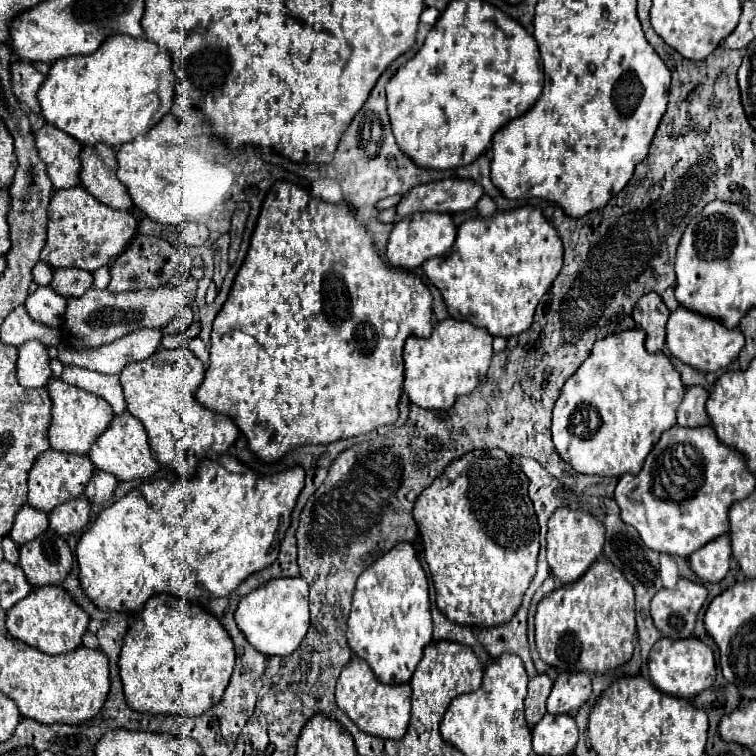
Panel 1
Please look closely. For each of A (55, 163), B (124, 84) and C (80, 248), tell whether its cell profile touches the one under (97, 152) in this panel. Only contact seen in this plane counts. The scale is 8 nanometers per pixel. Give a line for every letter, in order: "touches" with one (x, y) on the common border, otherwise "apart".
A: touches (80, 164)
B: touches (100, 142)
C: touches (101, 201)

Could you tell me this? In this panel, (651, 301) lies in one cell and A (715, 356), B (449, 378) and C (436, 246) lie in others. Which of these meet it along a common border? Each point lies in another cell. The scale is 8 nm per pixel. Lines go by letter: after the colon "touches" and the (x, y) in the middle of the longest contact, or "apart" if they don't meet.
A: touches (665, 330)
B: apart
C: apart

